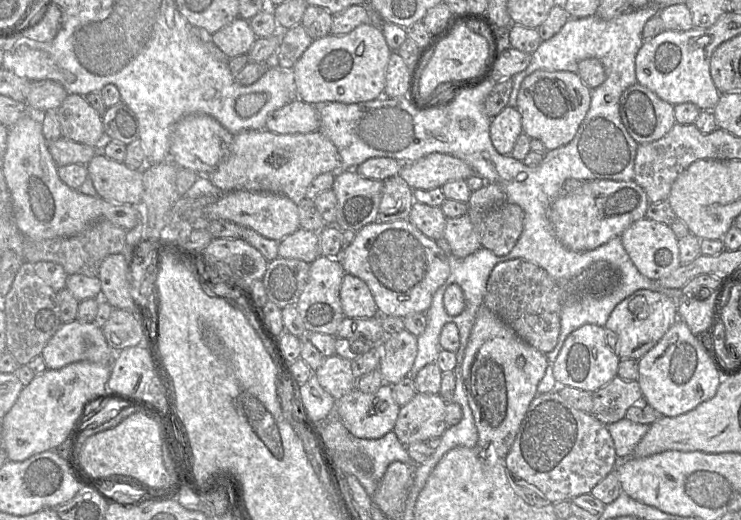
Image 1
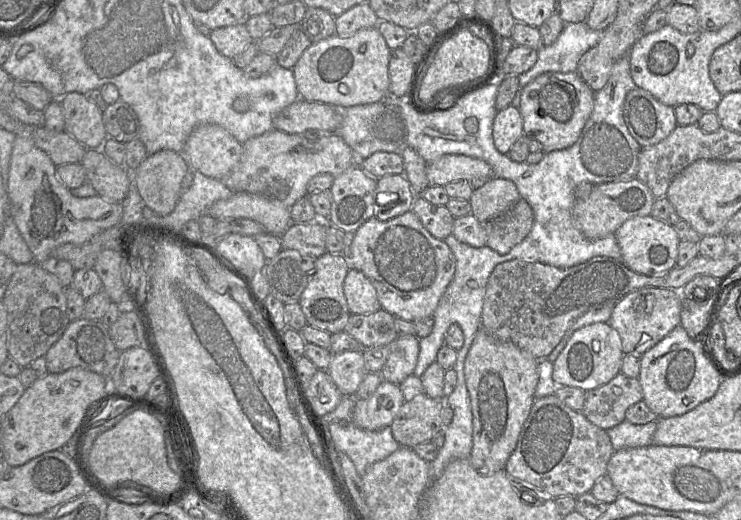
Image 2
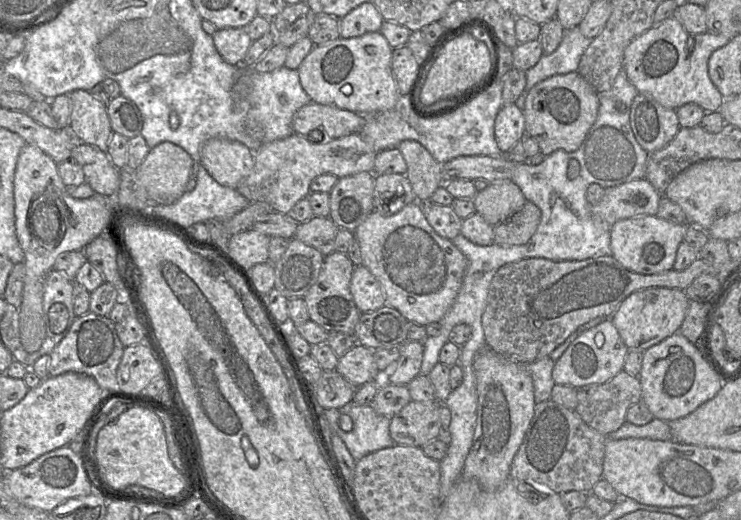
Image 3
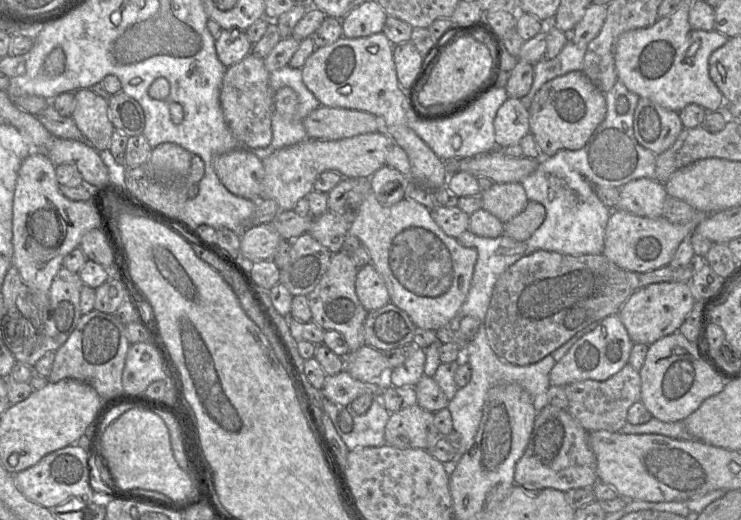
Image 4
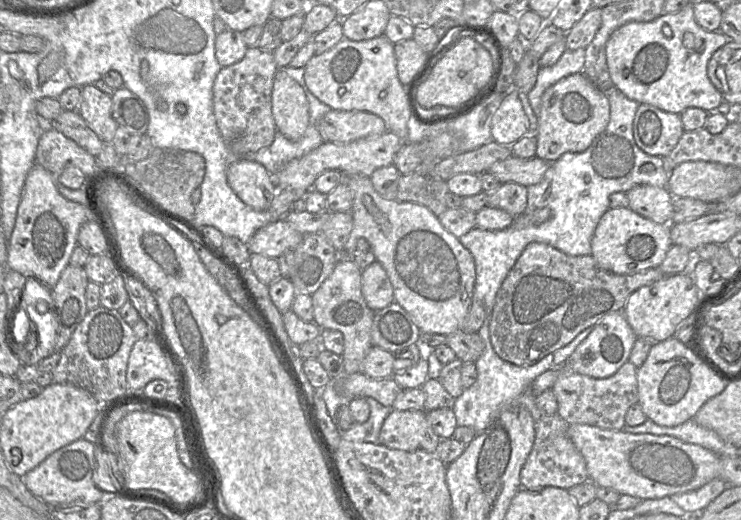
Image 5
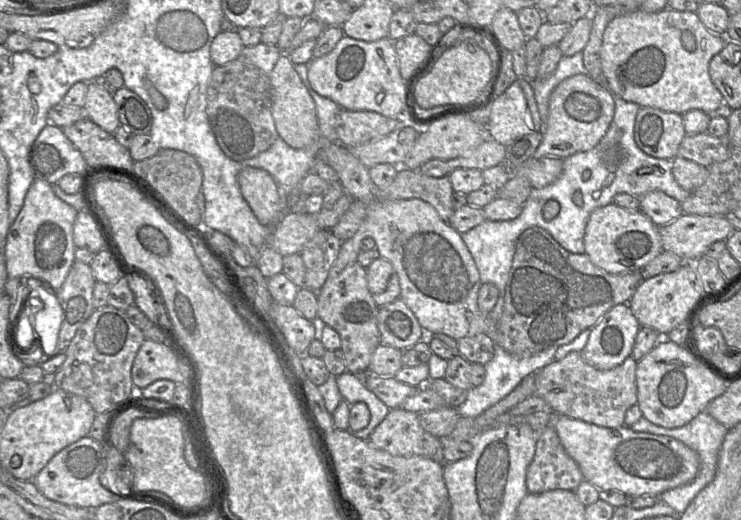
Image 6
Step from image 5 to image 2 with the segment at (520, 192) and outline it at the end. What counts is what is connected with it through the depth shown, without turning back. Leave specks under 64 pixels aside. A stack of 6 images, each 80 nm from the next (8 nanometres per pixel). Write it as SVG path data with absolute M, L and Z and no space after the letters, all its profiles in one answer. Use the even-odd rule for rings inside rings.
M490 178L470 197L471 214L480 222L488 222L508 211L521 199L516 185L504 178Z

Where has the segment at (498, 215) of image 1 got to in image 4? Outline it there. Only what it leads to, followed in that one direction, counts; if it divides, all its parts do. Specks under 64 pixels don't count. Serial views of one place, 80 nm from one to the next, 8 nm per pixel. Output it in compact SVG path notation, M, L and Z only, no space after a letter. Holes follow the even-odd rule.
M529 201L520 214L504 223L503 234L516 241L524 241L540 227L545 217L545 207L538 202Z

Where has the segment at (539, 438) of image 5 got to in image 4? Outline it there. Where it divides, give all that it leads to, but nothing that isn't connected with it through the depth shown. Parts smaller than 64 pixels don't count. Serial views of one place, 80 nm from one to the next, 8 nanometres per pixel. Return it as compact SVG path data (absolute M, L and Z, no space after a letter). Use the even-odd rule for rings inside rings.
M547 404L536 414L529 443L515 466L514 483L533 491L553 488L567 492L570 489L593 487L598 480L589 432L567 410Z

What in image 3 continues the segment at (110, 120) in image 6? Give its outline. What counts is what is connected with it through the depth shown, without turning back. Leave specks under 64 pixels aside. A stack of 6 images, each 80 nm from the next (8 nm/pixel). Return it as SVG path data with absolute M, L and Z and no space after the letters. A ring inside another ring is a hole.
M74 90L69 94L71 114L69 130L80 142L107 152L113 133L107 107L86 90Z

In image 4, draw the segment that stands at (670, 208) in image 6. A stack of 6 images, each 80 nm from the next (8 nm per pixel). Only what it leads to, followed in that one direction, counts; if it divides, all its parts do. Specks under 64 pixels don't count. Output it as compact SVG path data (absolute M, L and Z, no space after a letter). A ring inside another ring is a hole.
M639 178L619 188L615 210L641 217L661 218L667 198L664 184L648 178Z

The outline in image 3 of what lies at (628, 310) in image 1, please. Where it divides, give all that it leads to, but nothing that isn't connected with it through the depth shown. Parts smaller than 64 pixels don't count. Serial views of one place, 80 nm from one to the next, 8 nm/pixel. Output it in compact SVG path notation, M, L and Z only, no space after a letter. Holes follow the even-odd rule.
M651 287L630 294L611 316L622 341L629 351L645 351L665 338L679 332L690 300L684 290Z

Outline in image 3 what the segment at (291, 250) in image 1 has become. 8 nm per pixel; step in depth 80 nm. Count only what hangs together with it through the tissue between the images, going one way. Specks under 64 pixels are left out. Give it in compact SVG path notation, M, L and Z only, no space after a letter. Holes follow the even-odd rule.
M313 216L298 223L294 238L317 249L324 256L335 251L335 237L338 227L330 217Z

